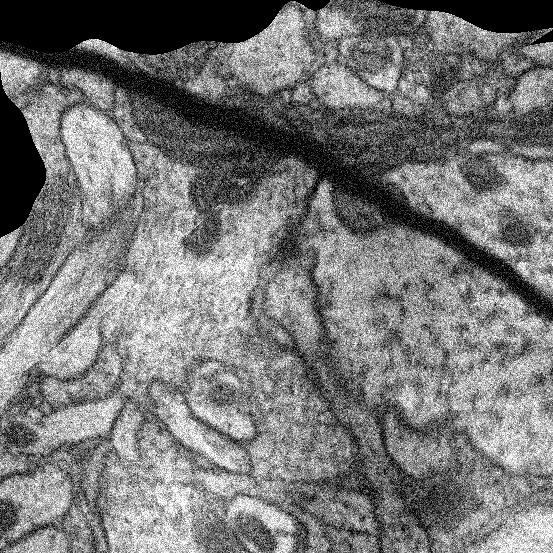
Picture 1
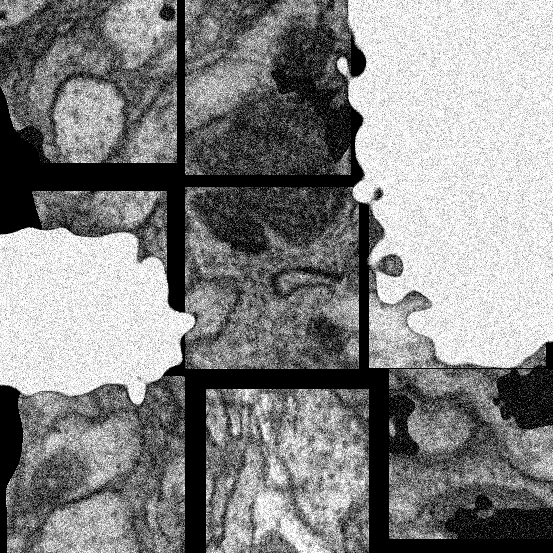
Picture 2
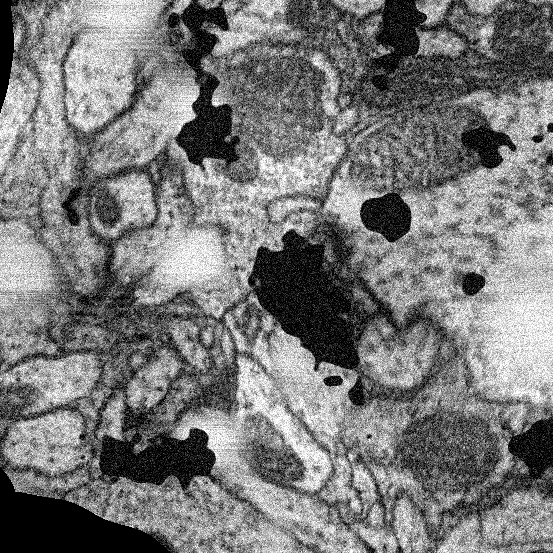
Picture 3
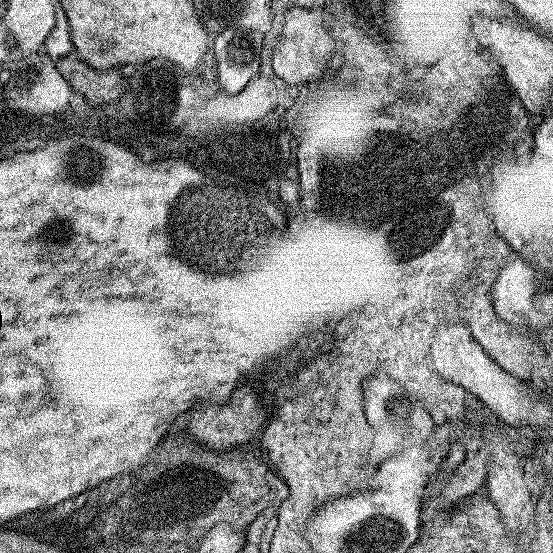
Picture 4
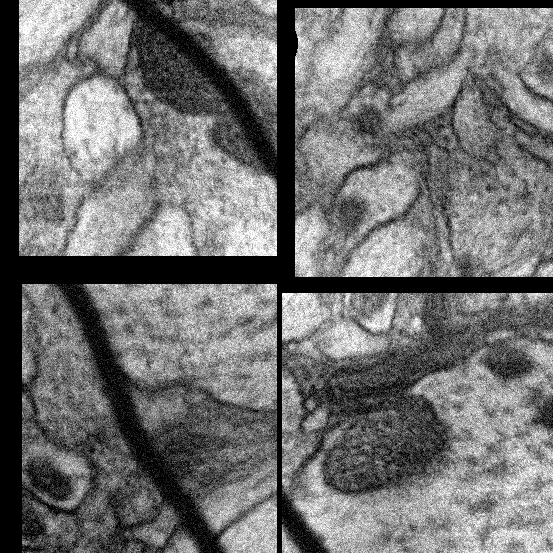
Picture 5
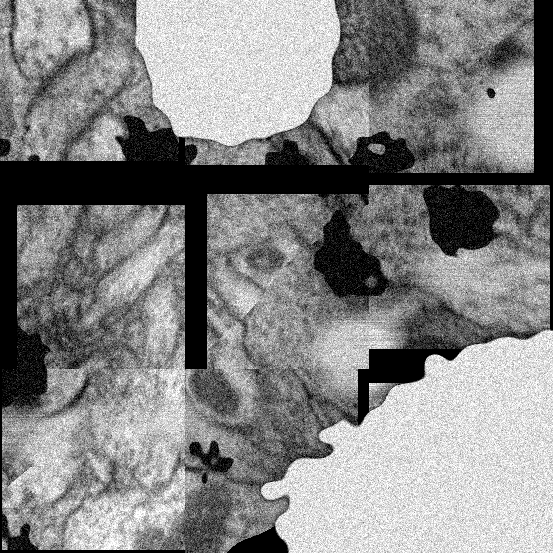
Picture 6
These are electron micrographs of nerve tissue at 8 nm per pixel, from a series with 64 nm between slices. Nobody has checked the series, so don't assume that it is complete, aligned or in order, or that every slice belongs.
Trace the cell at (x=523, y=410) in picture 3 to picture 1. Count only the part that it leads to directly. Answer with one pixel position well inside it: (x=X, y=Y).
(x=490, y=501)

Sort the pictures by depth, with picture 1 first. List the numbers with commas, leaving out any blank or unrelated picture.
1, 5, 6, 4, 3, 2

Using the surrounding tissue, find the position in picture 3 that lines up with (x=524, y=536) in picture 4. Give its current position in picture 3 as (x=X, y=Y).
(x=136, y=405)

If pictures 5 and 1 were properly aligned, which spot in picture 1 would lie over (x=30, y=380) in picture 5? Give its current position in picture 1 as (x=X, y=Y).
(x=248, y=440)

